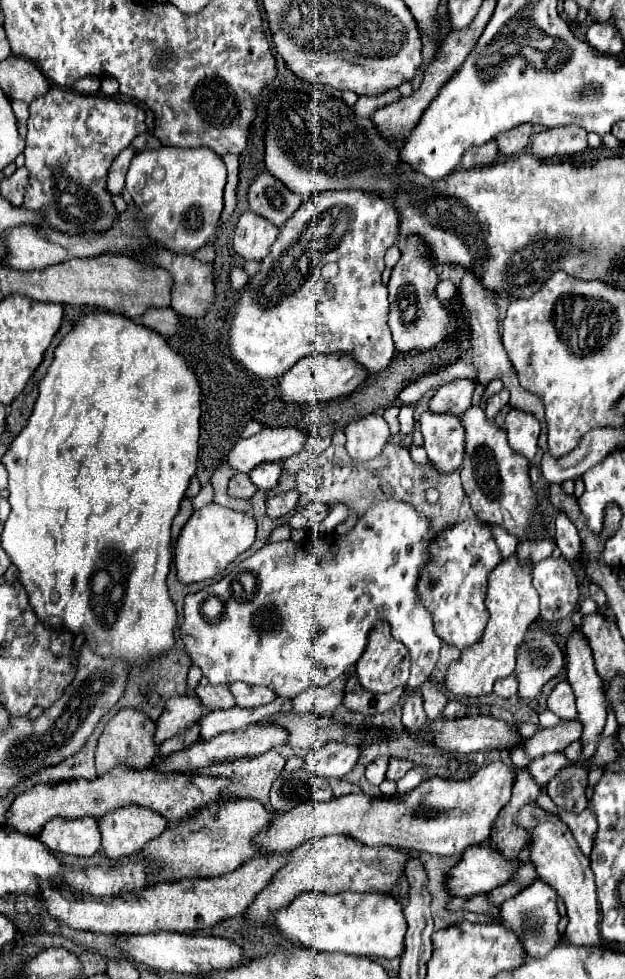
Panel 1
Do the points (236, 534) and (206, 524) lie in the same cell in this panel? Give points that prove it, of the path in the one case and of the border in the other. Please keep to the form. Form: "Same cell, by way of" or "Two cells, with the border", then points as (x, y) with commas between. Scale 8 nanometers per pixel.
Same cell, by way of (223, 526)

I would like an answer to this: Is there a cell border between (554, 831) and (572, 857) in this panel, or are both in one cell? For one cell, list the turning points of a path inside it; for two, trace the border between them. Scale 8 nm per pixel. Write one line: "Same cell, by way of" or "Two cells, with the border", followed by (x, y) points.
Same cell, by way of (558, 847)

